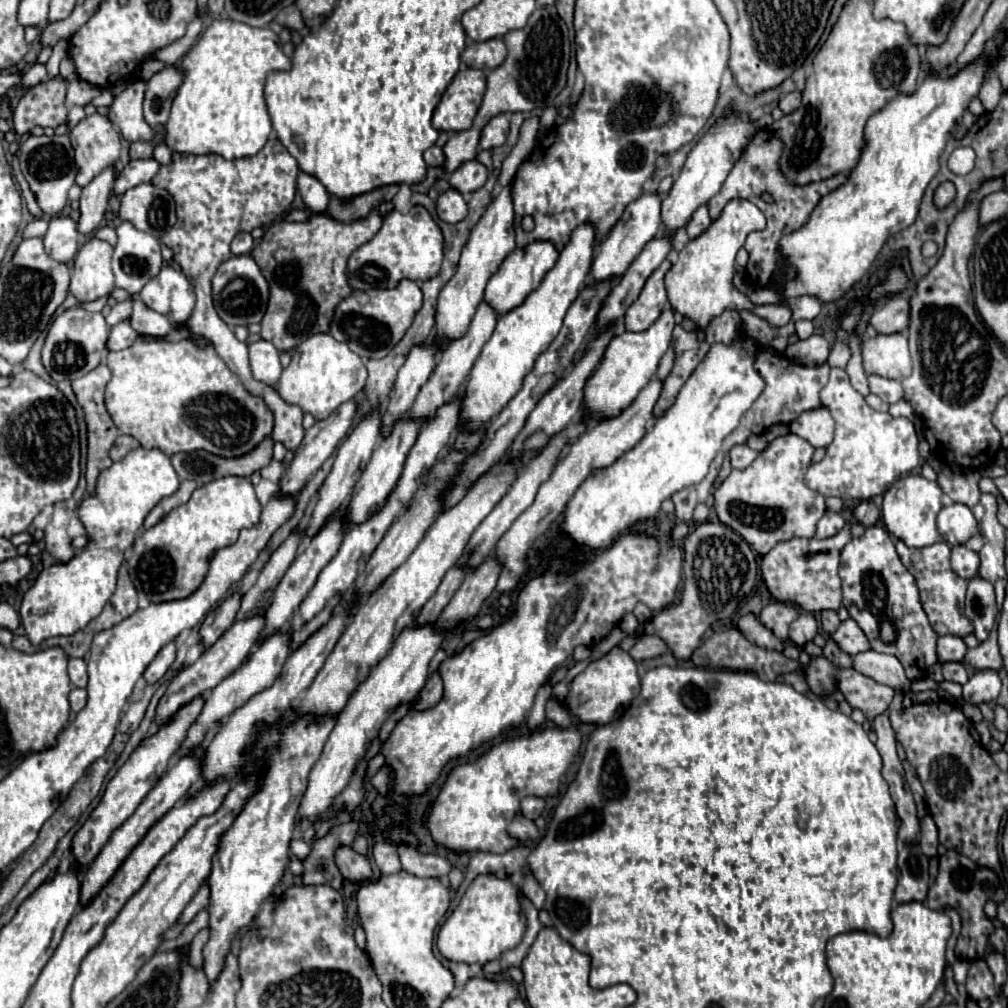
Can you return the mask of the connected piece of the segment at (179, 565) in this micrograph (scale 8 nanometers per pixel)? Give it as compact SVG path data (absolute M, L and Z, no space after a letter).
M226 476L196 488L186 504L174 508L164 520L144 530L134 542L132 558L128 562L134 588L146 594L154 604L190 596L204 582L212 554L234 544L242 528L252 528L258 522L260 508L248 478Z

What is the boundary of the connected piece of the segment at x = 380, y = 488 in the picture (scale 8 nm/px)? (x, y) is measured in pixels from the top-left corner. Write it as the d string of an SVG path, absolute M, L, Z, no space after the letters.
M404 418L400 420L392 434L388 438L384 438L376 450L372 452L372 460L368 462L368 466L364 468L360 480L356 482L356 488L352 492L352 500L348 502L348 506L344 508L344 514L346 514L346 520L348 524L362 524L364 520L368 520L372 514L376 514L388 500L388 496L392 494L392 490L396 488L400 476L402 476L402 470L404 470L404 462L406 462L406 456L410 452L410 448L414 446L416 442L416 436L418 436L418 430L424 422L422 420L410 420L410 418Z

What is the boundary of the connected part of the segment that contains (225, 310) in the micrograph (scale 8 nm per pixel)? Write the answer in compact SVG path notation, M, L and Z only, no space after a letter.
M248 254L232 256L216 270L212 278L212 296L218 316L228 326L248 326L260 322L264 316L264 308L268 304L268 282L260 276L258 264Z

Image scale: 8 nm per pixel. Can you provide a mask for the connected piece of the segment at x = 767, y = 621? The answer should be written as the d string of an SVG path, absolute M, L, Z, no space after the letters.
M772 602L768 606L762 608L758 620L774 632L776 638L786 640L788 638L788 626L792 620L796 620L798 610L794 604L786 604L786 602Z

